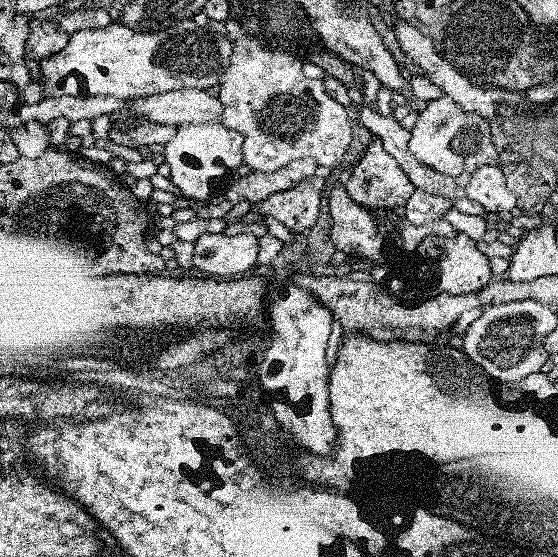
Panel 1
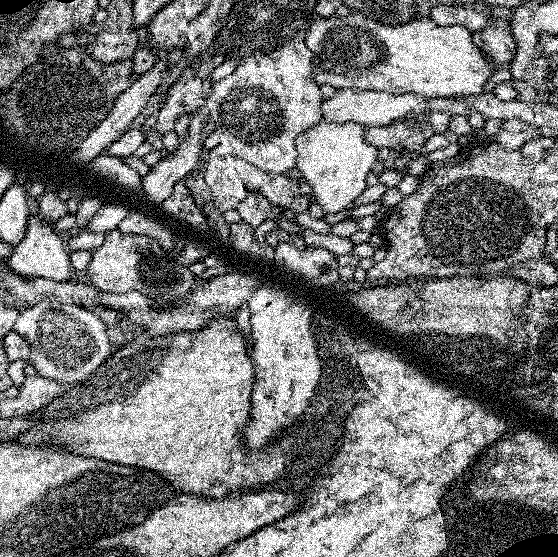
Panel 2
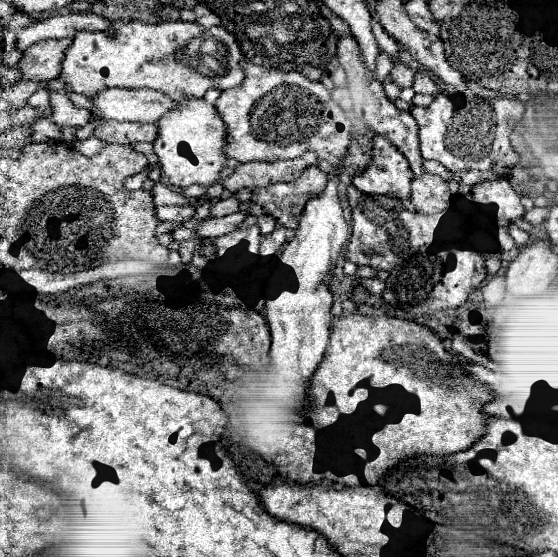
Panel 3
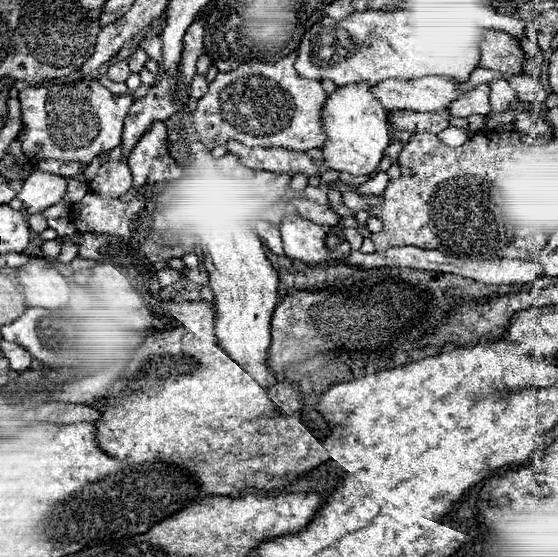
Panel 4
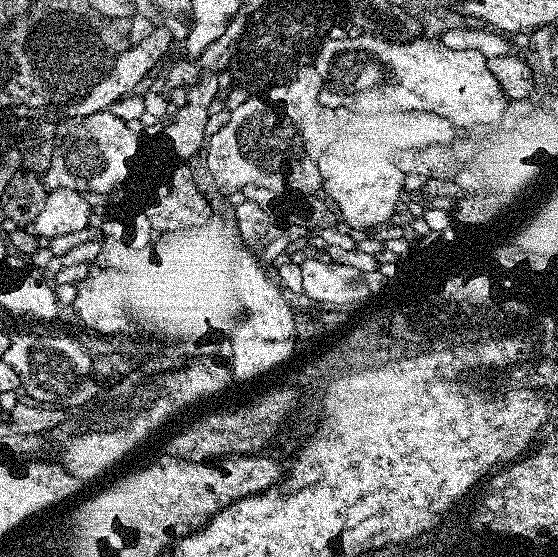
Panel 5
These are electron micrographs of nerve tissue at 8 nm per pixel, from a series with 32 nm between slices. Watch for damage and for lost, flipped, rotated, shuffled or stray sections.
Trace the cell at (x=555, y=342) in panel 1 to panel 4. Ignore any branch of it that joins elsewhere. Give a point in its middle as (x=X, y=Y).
(x=20, y=359)

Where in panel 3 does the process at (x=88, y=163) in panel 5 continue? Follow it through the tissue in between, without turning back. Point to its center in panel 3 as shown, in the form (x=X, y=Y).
(x=461, y=132)

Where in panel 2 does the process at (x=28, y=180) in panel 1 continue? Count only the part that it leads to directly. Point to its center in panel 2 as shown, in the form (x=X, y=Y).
(x=478, y=211)

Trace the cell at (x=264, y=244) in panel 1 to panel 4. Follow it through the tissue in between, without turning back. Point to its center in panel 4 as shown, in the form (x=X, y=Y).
(x=269, y=235)

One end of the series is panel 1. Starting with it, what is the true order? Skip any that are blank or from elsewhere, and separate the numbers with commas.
1, 2, 5, 3, 4

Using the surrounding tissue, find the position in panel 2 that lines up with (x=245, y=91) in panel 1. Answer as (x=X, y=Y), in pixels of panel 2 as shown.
(x=295, y=89)

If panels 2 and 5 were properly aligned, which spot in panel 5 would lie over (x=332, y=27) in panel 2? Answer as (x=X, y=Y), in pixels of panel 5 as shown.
(x=341, y=49)

